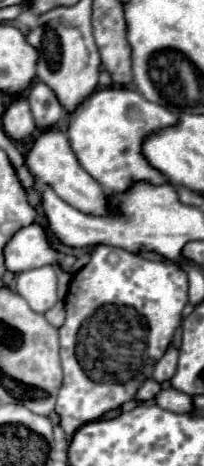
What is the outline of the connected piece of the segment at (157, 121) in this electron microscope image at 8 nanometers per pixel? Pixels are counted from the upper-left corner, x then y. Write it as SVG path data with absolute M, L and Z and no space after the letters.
M120 87L120 89L96 89L82 105L74 111L68 125L68 141L78 157L82 169L108 193L124 193L128 181L152 181L154 185L166 183L166 179L148 165L140 147L148 133L162 127L174 125L178 117L142 97L142 93Z

